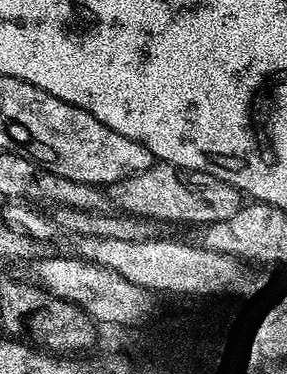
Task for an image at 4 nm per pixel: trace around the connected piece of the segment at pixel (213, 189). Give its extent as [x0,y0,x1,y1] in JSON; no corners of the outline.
[108,163,244,227]

